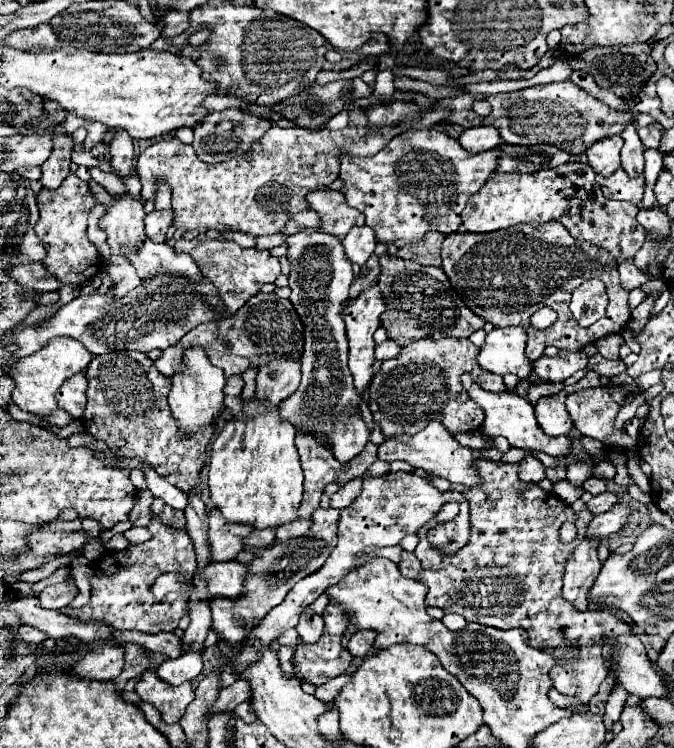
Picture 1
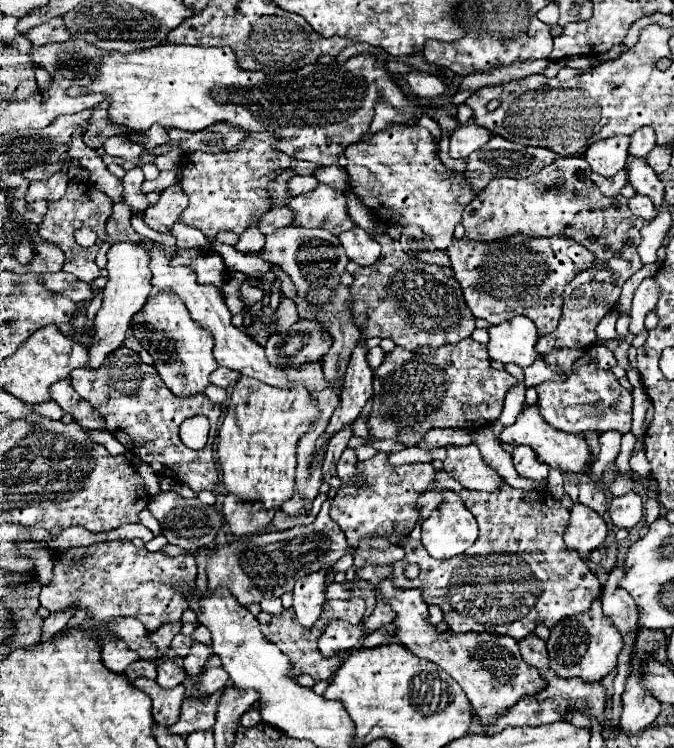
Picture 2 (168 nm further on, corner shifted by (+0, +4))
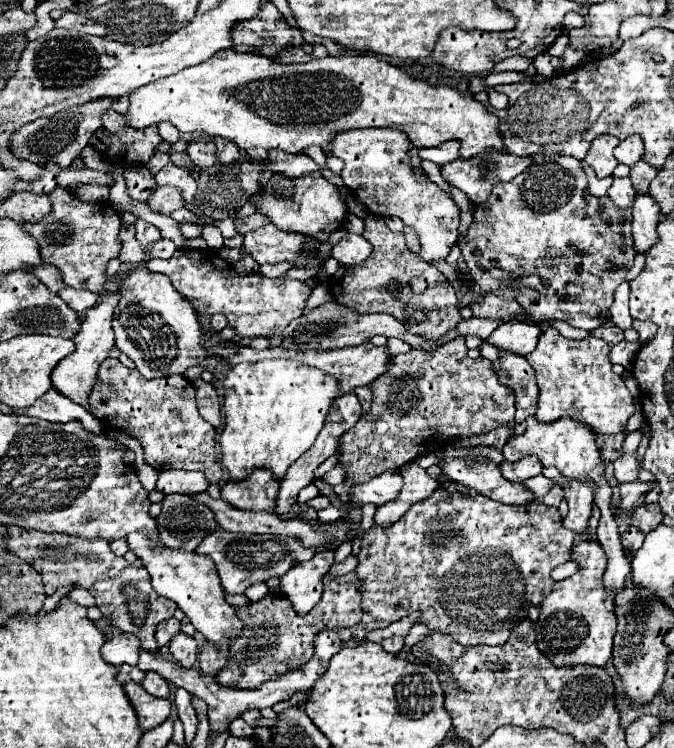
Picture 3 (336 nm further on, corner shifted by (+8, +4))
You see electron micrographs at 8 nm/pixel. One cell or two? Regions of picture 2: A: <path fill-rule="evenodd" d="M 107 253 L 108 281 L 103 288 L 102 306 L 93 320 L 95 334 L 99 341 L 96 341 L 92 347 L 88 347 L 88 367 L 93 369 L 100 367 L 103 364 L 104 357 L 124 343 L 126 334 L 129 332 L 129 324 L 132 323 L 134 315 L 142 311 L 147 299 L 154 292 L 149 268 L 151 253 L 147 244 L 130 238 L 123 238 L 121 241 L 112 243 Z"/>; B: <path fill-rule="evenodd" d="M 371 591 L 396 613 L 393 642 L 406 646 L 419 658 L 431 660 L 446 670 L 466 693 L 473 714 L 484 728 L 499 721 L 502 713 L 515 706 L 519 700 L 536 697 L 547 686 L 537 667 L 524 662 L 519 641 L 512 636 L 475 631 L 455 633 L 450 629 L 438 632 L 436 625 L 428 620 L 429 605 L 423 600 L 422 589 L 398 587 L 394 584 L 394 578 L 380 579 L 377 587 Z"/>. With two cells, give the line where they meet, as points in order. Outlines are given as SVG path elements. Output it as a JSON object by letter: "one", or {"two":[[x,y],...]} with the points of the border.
{"A":"one","B":"one"}

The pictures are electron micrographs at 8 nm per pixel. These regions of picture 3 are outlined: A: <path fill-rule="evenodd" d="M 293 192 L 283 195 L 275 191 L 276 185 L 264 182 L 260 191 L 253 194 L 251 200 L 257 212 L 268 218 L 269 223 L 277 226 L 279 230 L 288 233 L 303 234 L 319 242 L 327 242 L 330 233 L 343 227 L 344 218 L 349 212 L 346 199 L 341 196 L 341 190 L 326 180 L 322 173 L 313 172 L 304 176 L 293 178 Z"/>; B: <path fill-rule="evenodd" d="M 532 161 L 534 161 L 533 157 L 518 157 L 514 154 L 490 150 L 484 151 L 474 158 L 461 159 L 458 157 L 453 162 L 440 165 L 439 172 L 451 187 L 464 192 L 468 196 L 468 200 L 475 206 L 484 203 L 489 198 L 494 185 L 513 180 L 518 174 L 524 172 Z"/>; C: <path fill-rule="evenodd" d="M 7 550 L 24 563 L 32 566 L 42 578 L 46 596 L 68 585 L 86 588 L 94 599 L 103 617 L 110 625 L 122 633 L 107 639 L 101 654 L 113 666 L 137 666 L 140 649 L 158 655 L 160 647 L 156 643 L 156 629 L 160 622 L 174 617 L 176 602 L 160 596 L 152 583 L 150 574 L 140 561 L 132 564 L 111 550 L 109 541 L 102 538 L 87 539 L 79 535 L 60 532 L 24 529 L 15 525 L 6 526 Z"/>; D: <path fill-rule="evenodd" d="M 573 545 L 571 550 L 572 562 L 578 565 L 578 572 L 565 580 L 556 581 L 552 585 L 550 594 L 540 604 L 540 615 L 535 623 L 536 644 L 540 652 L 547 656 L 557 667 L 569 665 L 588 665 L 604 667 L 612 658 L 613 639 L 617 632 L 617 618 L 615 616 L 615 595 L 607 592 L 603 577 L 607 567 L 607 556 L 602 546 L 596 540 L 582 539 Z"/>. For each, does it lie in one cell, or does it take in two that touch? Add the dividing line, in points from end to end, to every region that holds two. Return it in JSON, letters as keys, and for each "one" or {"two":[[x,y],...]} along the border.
{"A":"one","B":"one","C":{"two":[[122,633],[133,633],[140,641],[141,648]]},"D":"one"}

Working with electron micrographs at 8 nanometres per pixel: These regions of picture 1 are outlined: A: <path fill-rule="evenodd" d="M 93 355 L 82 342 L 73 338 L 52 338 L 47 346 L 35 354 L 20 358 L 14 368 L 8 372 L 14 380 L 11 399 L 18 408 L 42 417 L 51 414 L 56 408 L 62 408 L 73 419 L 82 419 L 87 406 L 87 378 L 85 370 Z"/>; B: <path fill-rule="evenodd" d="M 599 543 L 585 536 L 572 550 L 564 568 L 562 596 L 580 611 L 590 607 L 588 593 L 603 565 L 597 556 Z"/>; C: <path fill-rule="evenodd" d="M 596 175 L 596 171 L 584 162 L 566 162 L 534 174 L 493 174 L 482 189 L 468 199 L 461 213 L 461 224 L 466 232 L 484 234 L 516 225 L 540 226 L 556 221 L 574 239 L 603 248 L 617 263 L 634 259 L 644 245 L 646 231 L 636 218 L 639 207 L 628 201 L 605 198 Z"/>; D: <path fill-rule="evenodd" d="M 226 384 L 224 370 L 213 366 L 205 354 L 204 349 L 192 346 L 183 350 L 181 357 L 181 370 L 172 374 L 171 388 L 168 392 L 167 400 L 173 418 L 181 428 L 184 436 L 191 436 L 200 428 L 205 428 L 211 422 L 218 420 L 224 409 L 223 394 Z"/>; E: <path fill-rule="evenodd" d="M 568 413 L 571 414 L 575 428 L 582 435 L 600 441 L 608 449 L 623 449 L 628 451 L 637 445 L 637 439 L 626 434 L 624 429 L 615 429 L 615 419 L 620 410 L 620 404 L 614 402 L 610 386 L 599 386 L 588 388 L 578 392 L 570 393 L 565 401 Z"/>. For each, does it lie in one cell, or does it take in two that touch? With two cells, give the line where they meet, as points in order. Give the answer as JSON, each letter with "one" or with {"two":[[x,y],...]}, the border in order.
{"A":{"two":[[84,372],[79,371],[75,373],[56,390],[55,400],[58,406]]},"B":"one","C":"one","D":"one","E":"one"}

